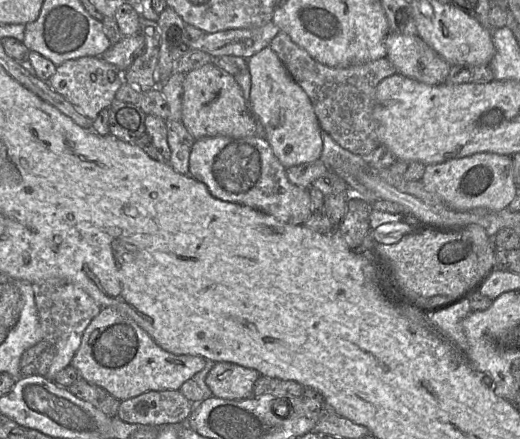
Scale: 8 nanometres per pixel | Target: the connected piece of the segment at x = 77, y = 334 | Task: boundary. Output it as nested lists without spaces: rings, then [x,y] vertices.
[[[48,279],[32,283],[32,286],[43,339],[55,351],[53,361],[45,375],[47,379],[53,380],[57,373],[71,365],[85,329],[102,308],[86,291],[64,280]]]

